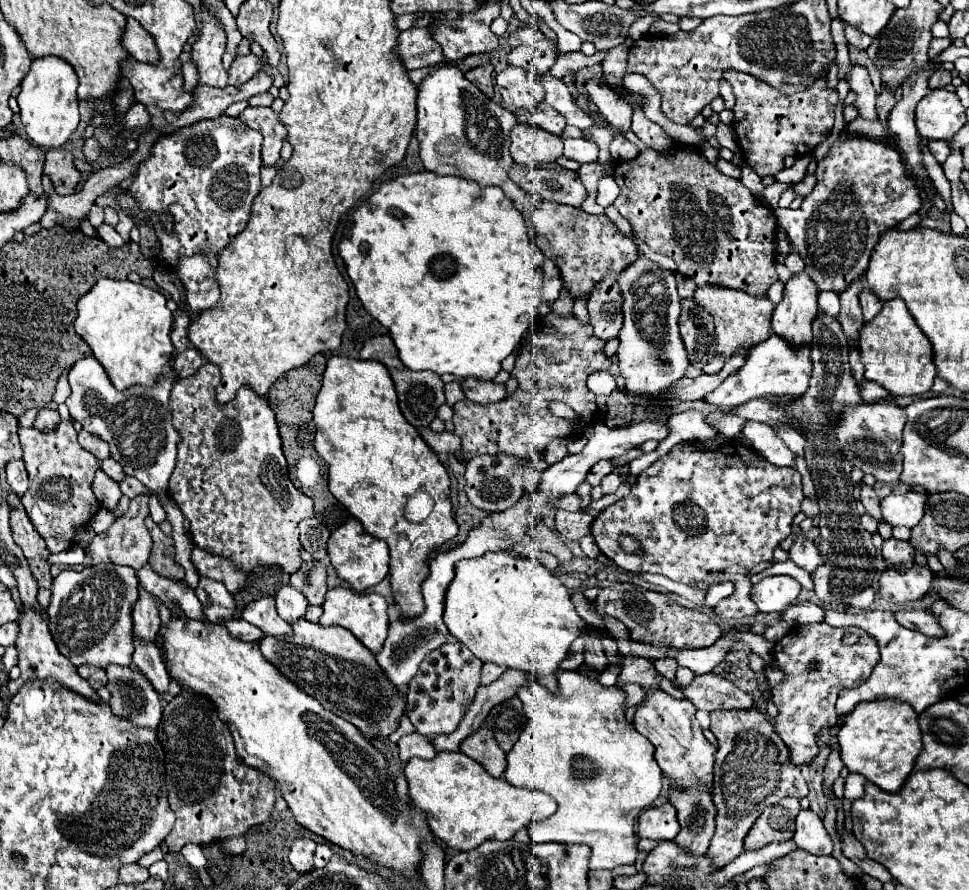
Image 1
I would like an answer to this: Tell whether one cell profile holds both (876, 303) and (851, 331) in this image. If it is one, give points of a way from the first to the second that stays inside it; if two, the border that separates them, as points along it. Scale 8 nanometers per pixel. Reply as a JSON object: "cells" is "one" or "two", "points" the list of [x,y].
{"cells":"two","points":[[865,285],[863,287],[863,290],[860,292],[860,295],[858,296],[865,323]]}

